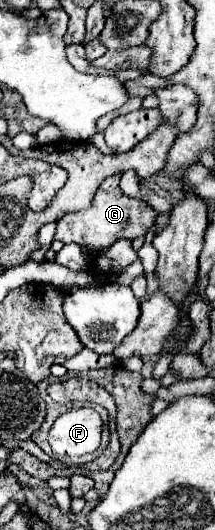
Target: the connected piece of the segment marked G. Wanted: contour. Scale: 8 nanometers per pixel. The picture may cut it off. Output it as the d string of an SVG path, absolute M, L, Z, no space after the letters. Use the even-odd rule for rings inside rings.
M114 174L112 178L106 178L104 184L98 188L98 192L92 198L92 206L80 212L70 212L58 220L58 230L56 230L56 240L62 244L80 244L80 246L90 246L92 250L106 250L110 244L114 244L118 238L128 238L134 240L138 236L144 236L148 228L154 224L156 214L154 210L132 196L126 196L118 182L122 174ZM78 240L88 240L88 242L78 242Z

